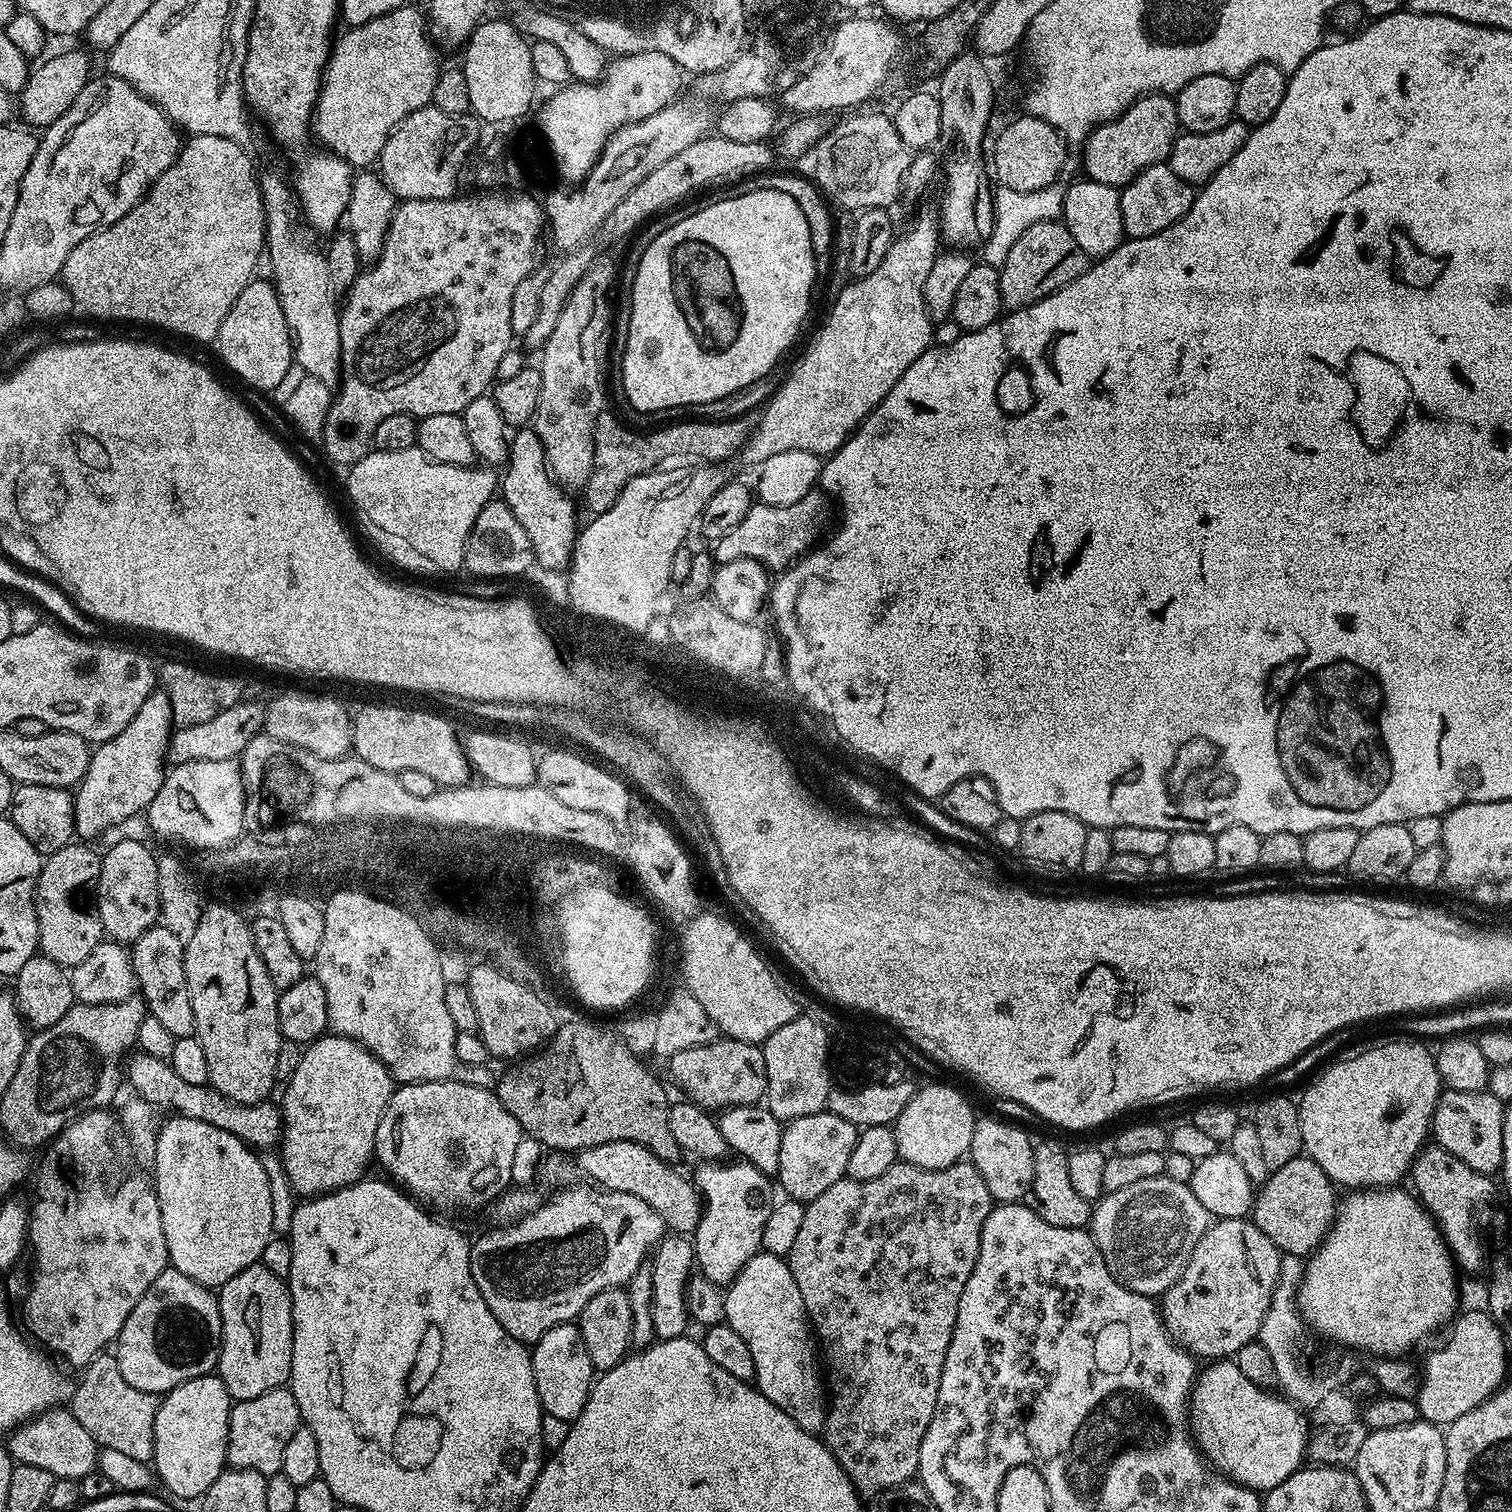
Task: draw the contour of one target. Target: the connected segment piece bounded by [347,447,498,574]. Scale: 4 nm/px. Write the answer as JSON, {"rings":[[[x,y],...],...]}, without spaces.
{"rings":[[[417,447],[385,452],[369,450],[347,469],[348,496],[353,505],[364,504],[364,508],[368,508],[368,516],[372,516],[376,524],[384,524],[388,532],[400,532],[400,536],[404,536],[404,540],[412,540],[420,552],[428,552],[436,564],[444,564],[444,574],[452,574],[455,568],[464,568],[464,551],[474,518],[478,518],[478,514],[482,514],[482,506],[489,504],[497,495],[498,476],[491,471],[495,472],[488,466],[440,464],[437,460],[428,459]]]}

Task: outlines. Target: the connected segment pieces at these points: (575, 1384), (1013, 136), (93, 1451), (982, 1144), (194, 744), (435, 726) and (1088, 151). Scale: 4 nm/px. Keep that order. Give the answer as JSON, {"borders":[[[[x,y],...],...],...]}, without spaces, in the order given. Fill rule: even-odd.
{"borders":[[[[575,1323],[559,1324],[536,1343],[531,1345],[532,1369],[534,1370],[534,1386],[538,1390],[540,1407],[547,1415],[562,1418],[569,1422],[576,1420],[586,1406],[588,1396],[592,1393],[594,1369],[590,1362],[590,1354],[586,1354],[586,1342],[582,1342],[582,1334]]],[[[1021,114],[997,134],[996,145],[990,148],[990,168],[999,187],[1033,192],[1048,188],[1061,179],[1060,171],[1068,160],[1068,151],[1070,148],[1062,133],[1050,126],[1050,122],[1037,116]]],[[[57,1406],[32,1417],[25,1424],[13,1428],[6,1436],[6,1447],[13,1461],[30,1466],[42,1466],[50,1470],[57,1480],[74,1480],[79,1482],[86,1474],[97,1471],[98,1445],[85,1430],[82,1422],[72,1416],[67,1407]]],[[[1004,1118],[977,1119],[970,1149],[970,1162],[982,1174],[993,1201],[1014,1204],[1027,1197],[1034,1182],[1034,1140],[1023,1132],[1021,1125]]],[[[244,700],[230,706],[230,710],[222,710],[210,718],[210,722],[198,722],[194,726],[177,727],[168,739],[167,763],[172,766],[189,766],[205,760],[206,762],[222,762],[223,760],[236,760],[244,747],[261,735],[264,726],[266,708],[263,703],[254,700]]],[[[368,704],[359,713],[355,713],[352,721],[352,752],[383,772],[398,774],[402,770],[419,770],[434,778],[437,786],[458,788],[470,780],[468,755],[464,752],[461,737],[456,737],[456,728],[444,716],[436,712],[423,712],[420,708],[391,708],[390,705]]],[[[1149,94],[1134,101],[1114,120],[1099,124],[1082,145],[1087,179],[1102,182],[1117,190],[1130,183],[1139,172],[1151,164],[1167,161],[1177,136],[1181,135],[1176,102],[1168,94]]]]}

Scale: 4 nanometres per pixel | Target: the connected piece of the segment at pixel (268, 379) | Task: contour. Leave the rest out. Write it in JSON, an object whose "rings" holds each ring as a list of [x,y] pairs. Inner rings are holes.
{"rings":[[[253,278],[238,294],[238,302],[230,306],[226,318],[220,327],[218,345],[224,364],[236,376],[241,376],[252,388],[271,390],[282,382],[286,370],[294,362],[292,339],[286,326],[286,318],[282,314],[280,296],[275,287],[261,278]]]}

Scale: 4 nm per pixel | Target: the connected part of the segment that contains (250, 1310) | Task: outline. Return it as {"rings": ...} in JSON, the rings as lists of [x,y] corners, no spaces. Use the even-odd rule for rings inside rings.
{"rings":[[[257,1262],[223,1284],[218,1290],[218,1299],[222,1314],[218,1375],[233,1401],[258,1398],[266,1390],[285,1387],[292,1374],[292,1295],[288,1293],[287,1283]]]}

